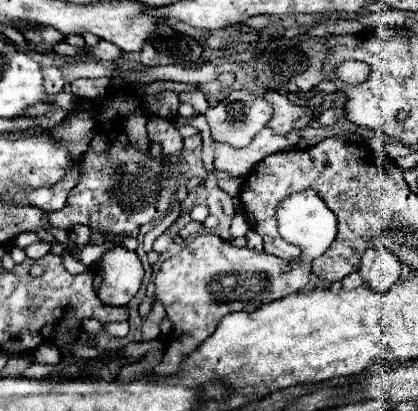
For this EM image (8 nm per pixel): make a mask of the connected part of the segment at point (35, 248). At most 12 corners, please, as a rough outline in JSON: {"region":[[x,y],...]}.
{"region":[[34,242],[26,246],[26,256],[42,258],[52,248],[50,242]]}

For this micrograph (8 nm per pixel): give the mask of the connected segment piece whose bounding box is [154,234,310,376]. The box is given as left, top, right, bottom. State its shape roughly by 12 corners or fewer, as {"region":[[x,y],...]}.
{"region":[[202,234],[166,260],[156,298],[174,374],[234,304],[302,290],[308,260]]}

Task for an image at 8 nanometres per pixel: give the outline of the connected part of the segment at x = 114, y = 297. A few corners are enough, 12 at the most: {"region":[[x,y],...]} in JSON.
{"region":[[108,248],[98,296],[126,306],[140,290],[144,266],[136,252]]}

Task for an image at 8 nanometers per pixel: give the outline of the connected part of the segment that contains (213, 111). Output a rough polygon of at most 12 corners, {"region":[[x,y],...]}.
{"region":[[232,92],[206,120],[212,138],[244,148],[268,124],[272,106]]}

